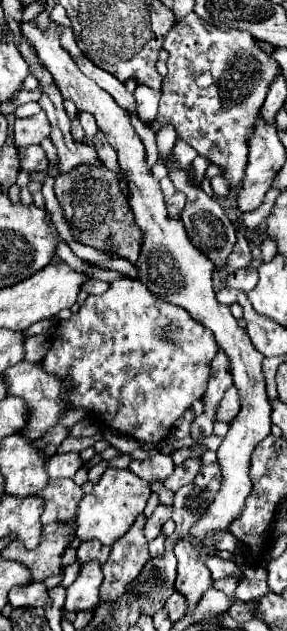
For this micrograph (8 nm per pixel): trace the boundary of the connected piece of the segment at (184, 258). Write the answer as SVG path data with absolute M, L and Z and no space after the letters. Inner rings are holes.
M35 19L23 21L21 31L37 51L41 65L53 75L53 81L57 83L61 95L65 99L71 99L79 111L93 113L99 129L107 135L109 145L117 151L119 167L125 173L125 181L129 187L129 209L135 217L135 223L143 231L143 245L141 245L139 259L135 263L137 279L143 285L147 285L147 289L153 295L157 295L159 299L171 305L185 309L195 321L199 321L201 325L213 331L219 349L229 359L229 373L233 377L233 385L239 389L241 395L241 411L229 425L229 431L217 449L217 463L221 467L221 487L215 493L211 505L199 517L199 521L195 521L189 533L183 539L179 539L175 545L175 557L179 561L175 591L185 595L185 599L189 601L189 611L193 611L201 599L201 593L209 589L213 583L211 573L207 565L201 561L201 557L203 555L213 557L217 553L217 533L229 531L229 525L237 517L241 517L245 499L251 493L251 479L249 479L251 453L257 447L257 443L271 433L271 403L265 393L265 377L261 367L263 353L257 353L257 349L253 349L249 335L245 333L245 329L237 325L235 317L231 315L231 309L227 305L221 305L215 299L213 279L211 279L215 265L191 243L185 225L179 219L171 219L167 215L163 191L145 161L143 141L135 133L129 115L113 101L113 97L105 89L101 89L93 79L81 73L81 69L71 59L71 55L61 47L61 27L55 21L49 21L47 29L41 29ZM193 541L197 541L199 545L195 547Z

